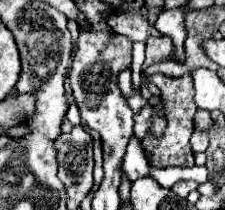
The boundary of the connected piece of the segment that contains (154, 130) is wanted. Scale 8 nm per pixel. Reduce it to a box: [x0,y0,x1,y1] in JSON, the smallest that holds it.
[148,96,166,138]

